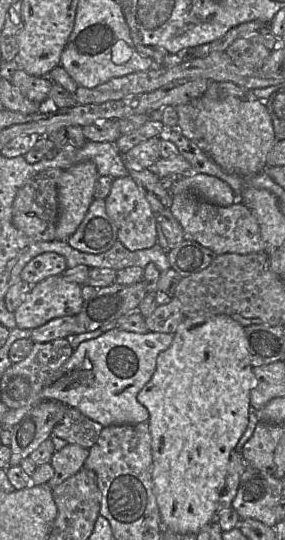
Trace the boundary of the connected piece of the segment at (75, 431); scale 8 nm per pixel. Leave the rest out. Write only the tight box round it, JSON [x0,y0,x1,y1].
[52,407,103,449]

